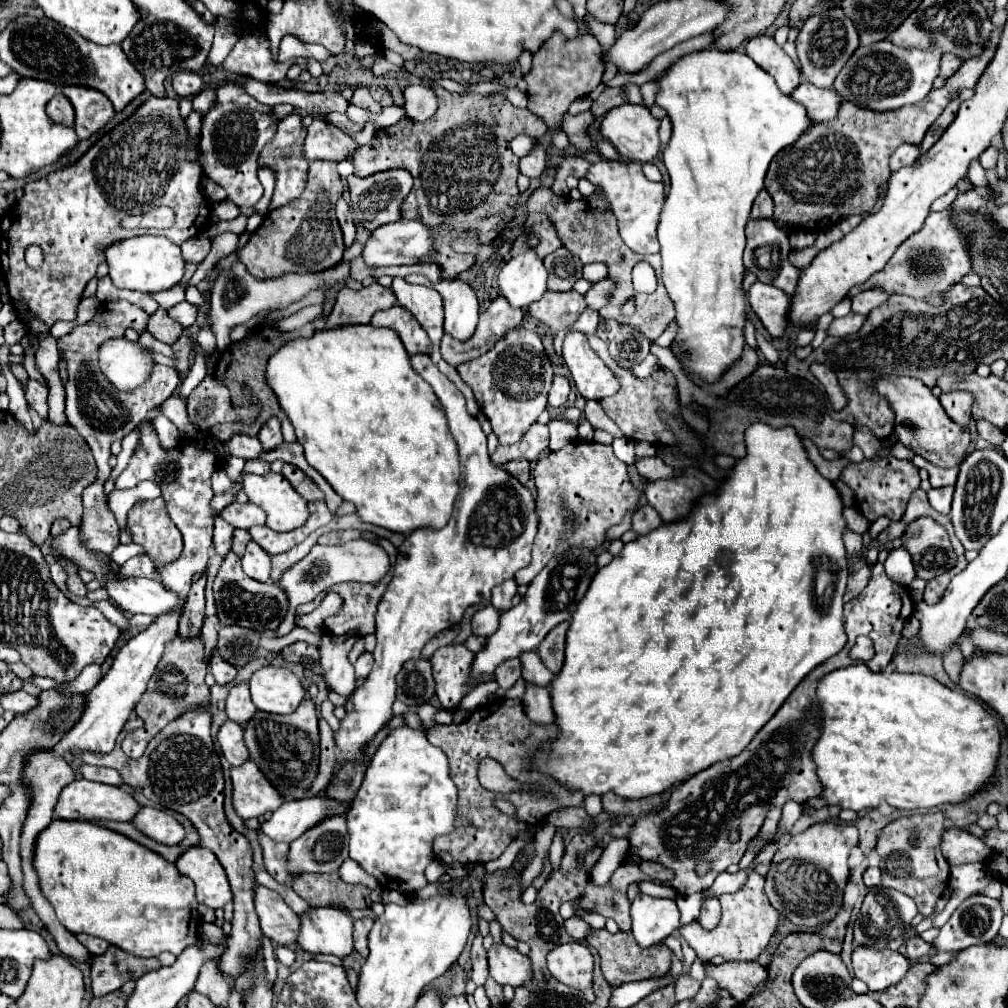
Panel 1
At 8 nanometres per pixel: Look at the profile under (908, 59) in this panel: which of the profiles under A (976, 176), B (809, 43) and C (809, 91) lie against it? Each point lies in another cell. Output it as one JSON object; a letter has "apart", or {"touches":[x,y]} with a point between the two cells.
{"A":"apart","B":{"touches":[844,64]},"C":{"touches":[837,93]}}

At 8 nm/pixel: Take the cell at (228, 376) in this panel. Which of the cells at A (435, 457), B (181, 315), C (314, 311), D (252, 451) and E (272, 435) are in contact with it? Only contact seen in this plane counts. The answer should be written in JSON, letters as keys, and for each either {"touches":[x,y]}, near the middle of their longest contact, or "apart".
{"A":{"touches":[269,359]},"B":"apart","C":{"touches":[292,330]},"D":{"touches":[239,433]},"E":{"touches":[265,422]}}

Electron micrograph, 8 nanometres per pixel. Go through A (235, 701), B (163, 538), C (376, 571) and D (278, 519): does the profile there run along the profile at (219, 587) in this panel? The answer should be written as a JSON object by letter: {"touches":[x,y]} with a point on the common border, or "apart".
{"A":"apart","B":"apart","C":{"touches":[285,593]},"D":"apart"}

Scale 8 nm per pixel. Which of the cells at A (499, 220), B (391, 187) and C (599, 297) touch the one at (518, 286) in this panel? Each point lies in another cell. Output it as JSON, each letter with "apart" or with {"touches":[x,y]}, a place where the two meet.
{"A":"apart","B":"apart","C":"apart"}

